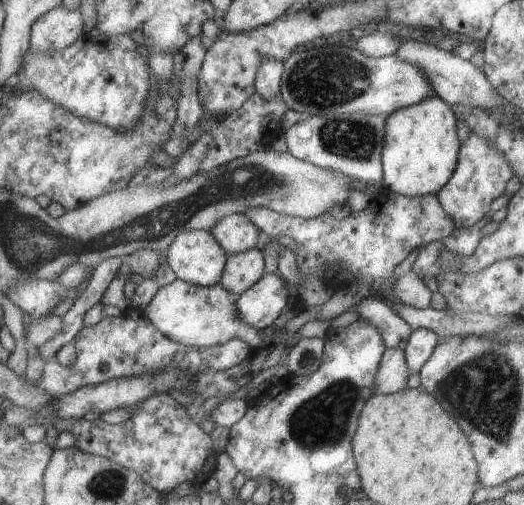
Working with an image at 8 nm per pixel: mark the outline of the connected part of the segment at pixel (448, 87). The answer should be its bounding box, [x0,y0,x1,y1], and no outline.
[393,41,505,109]

